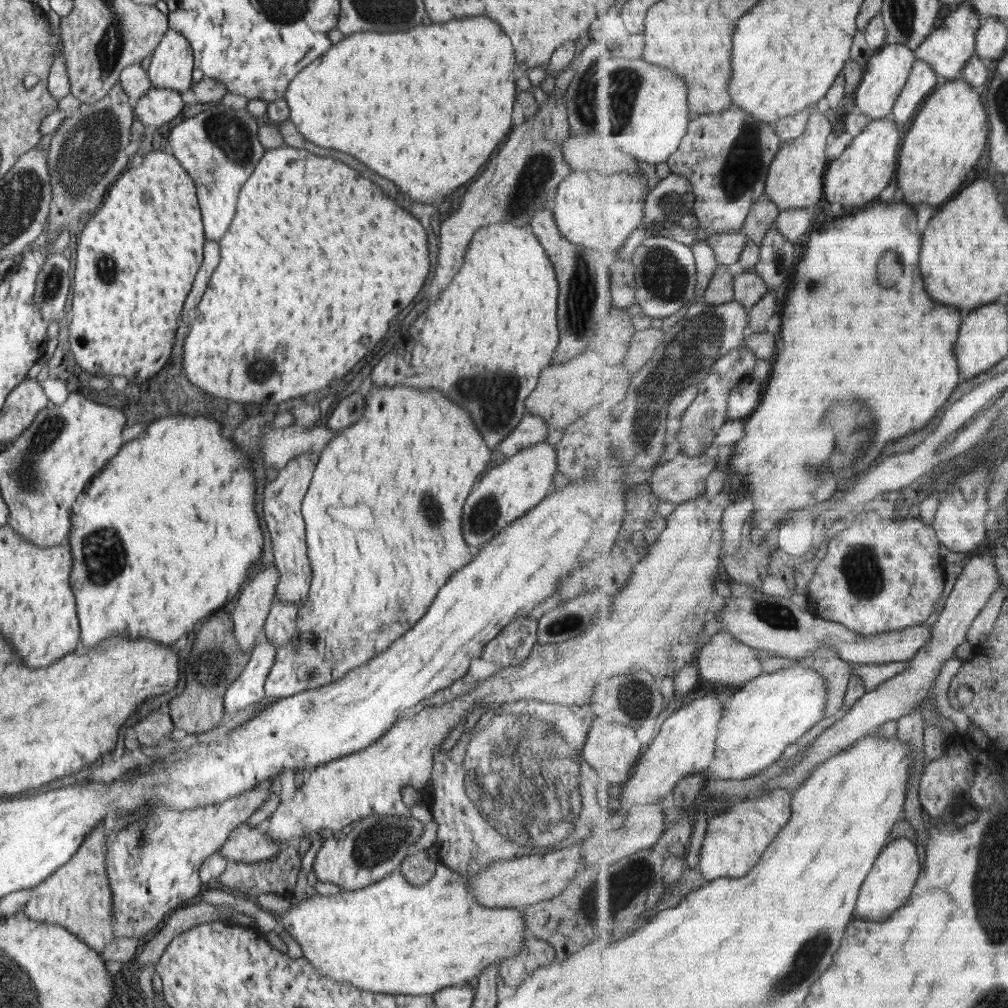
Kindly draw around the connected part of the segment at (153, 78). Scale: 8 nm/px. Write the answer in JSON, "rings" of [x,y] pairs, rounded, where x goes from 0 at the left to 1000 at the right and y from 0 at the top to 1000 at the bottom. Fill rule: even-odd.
{"rings":[[[167,29],[152,52],[146,74],[150,85],[181,93],[191,85],[191,50],[181,34]]]}

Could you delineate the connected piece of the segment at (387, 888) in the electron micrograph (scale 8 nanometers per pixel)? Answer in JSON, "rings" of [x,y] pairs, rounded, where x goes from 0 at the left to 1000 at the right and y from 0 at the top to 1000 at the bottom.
{"rings":[[[435,855],[433,865],[429,871],[418,877],[411,879],[407,877],[399,866],[387,866],[379,873],[351,884],[338,882],[333,888],[318,888],[313,886],[311,890],[301,892],[296,898],[290,897],[287,904],[279,907],[280,916],[278,917],[286,924],[286,927],[300,938],[301,949],[311,956],[311,959],[321,969],[333,971],[337,974],[345,974],[353,977],[355,980],[361,981],[363,984],[372,986],[387,986],[387,987],[431,987],[439,980],[444,978],[460,978],[468,974],[470,970],[475,970],[476,965],[482,962],[486,957],[492,956],[495,958],[499,952],[510,949],[514,944],[517,944],[521,930],[526,929],[521,916],[521,909],[518,901],[484,901],[476,896],[473,896],[471,889],[465,882],[465,875],[461,872],[461,868],[455,864],[448,863]]]}

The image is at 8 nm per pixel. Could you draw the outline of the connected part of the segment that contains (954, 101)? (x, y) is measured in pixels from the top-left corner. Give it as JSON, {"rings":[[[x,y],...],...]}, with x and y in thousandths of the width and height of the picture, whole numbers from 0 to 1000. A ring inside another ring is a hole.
{"rings":[[[957,76],[951,79],[937,79],[935,84],[923,95],[899,135],[894,151],[892,168],[892,187],[897,188],[896,196],[903,200],[923,200],[929,202],[931,208],[946,197],[952,187],[958,183],[962,171],[974,159],[984,133],[982,113],[976,105],[974,95],[968,91],[968,85],[962,83]]]}

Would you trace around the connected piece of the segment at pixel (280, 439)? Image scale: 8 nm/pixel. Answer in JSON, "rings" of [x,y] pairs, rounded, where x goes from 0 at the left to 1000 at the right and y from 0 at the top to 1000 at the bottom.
{"rings":[[[316,422],[310,425],[288,423],[270,426],[257,437],[258,448],[263,460],[279,465],[299,449],[318,448],[334,431],[335,428]]]}

